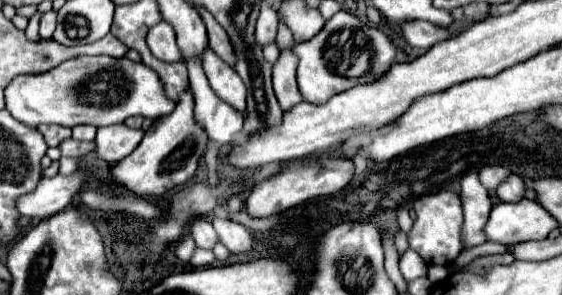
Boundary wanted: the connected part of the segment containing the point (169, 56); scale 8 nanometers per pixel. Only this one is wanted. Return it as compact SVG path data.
M159 21L157 25L153 25L147 33L147 45L151 49L151 53L161 59L161 61L179 61L181 53L179 47L175 45L175 31L167 21Z

